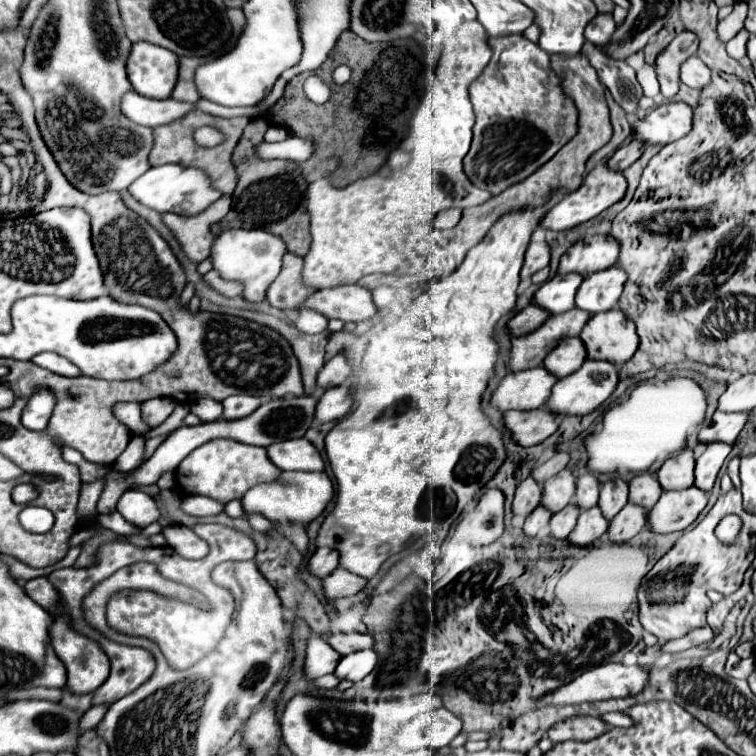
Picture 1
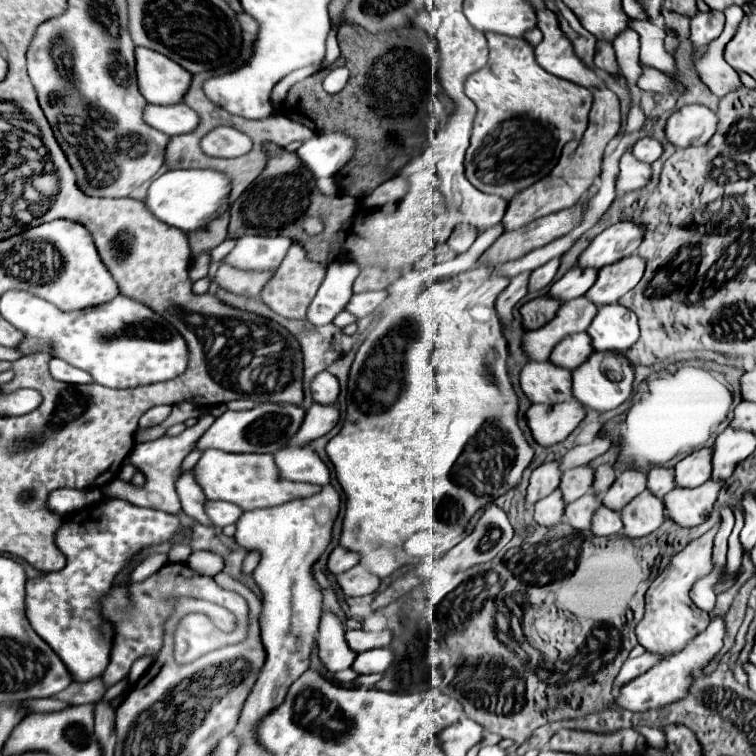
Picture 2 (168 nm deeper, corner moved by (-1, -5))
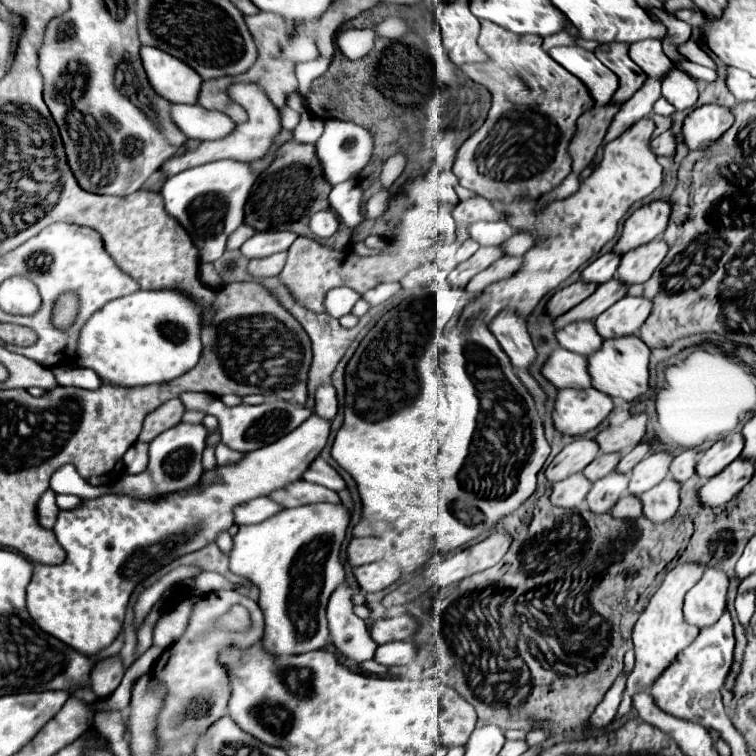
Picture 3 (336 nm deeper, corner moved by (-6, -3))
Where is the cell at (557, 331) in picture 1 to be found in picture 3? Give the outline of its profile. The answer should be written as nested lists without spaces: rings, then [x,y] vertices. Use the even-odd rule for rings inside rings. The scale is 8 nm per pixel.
[[[609,280],[605,284],[601,284],[587,300],[579,302],[575,308],[571,308],[569,312],[565,312],[565,316],[559,316],[553,320],[555,330],[557,328],[565,328],[567,324],[575,322],[575,320],[593,320],[597,318],[601,312],[605,312],[611,304],[615,304],[617,300],[621,300],[627,294],[627,288],[619,282],[619,280]]]

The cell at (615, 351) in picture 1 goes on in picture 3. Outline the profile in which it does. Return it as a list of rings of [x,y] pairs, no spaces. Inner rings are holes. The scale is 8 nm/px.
[[[625,296],[619,302],[615,302],[611,308],[607,308],[607,312],[599,314],[593,320],[593,324],[603,340],[615,336],[631,336],[641,328],[649,312],[651,312],[649,300]]]

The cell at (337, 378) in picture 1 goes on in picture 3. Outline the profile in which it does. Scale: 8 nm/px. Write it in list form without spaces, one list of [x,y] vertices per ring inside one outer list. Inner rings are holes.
[[[331,382],[321,384],[315,392],[315,412],[325,418],[325,420],[333,420],[337,414],[337,392],[333,388]]]

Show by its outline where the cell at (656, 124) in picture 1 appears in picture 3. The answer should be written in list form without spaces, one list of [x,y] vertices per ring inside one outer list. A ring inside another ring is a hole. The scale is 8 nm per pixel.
[[[717,104],[695,108],[683,122],[683,138],[691,150],[709,148],[733,124],[733,114]]]

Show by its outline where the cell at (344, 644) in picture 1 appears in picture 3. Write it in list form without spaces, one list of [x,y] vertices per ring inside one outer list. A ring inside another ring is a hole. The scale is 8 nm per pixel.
[[[409,614],[389,618],[389,620],[377,620],[371,626],[371,638],[375,644],[387,644],[393,640],[407,640],[415,632],[417,624]]]

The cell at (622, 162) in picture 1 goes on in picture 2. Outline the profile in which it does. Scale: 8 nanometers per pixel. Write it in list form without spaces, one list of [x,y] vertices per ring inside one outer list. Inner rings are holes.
[[[646,136],[646,138],[642,138],[642,140],[638,140],[634,144],[634,156],[638,160],[642,160],[642,162],[650,162],[652,164],[654,160],[658,160],[662,156],[662,144],[658,140]]]

